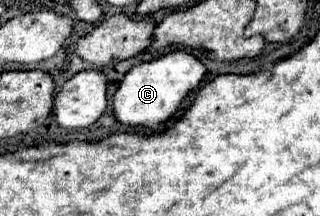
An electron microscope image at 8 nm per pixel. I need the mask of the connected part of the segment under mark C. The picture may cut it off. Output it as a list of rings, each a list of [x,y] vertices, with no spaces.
[[[169,52],[151,62],[137,64],[125,74],[113,96],[113,118],[119,124],[135,126],[143,132],[155,132],[181,110],[187,96],[197,90],[203,74],[205,66],[187,52]]]

